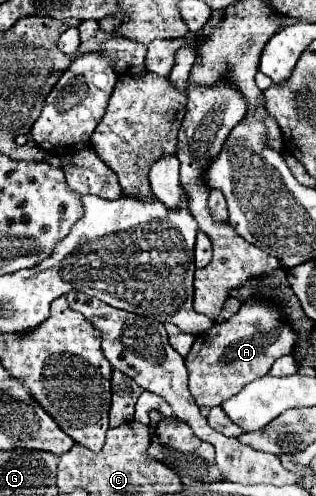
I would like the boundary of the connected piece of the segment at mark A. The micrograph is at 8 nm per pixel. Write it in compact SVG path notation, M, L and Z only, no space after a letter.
M249 299L247 303L241 305L241 309L231 319L227 319L223 323L215 323L215 327L211 331L205 331L195 337L195 343L185 357L185 367L189 371L189 391L195 399L195 403L199 407L221 405L225 399L239 393L247 383L267 375L267 371L271 369L271 365L277 357L291 353L295 339L297 339L297 335L293 333L291 327L287 327L287 321L281 317L281 311L275 305L263 303L257 299Z

